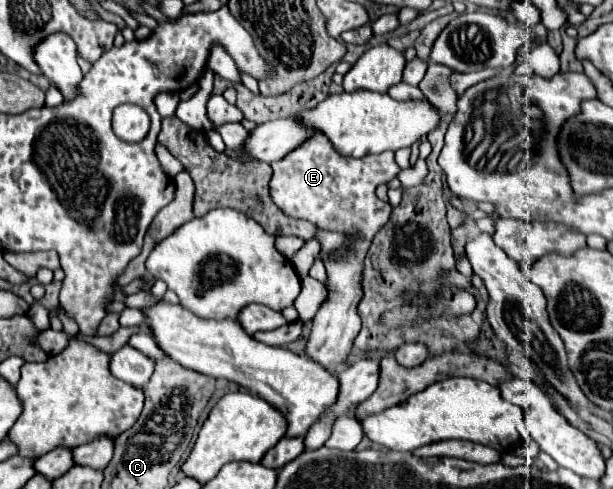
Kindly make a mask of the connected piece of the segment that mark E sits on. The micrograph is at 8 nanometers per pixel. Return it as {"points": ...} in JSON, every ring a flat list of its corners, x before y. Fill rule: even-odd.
{"points":[[314,134,294,148,288,156,272,164,274,176,270,180,270,196,274,204,290,218,308,220,320,230,340,232,352,240,342,248,342,258,328,258,326,264,326,282,328,292,320,310,312,320,312,334,308,340,308,356,336,374,336,368,346,360,352,350,352,342,360,332,358,302,362,300,362,272,364,256,372,244,376,232,390,220,392,206,378,200,376,188,382,182,396,178,400,172,394,152,370,154,364,158,344,158,340,156,330,140,322,134]]}

